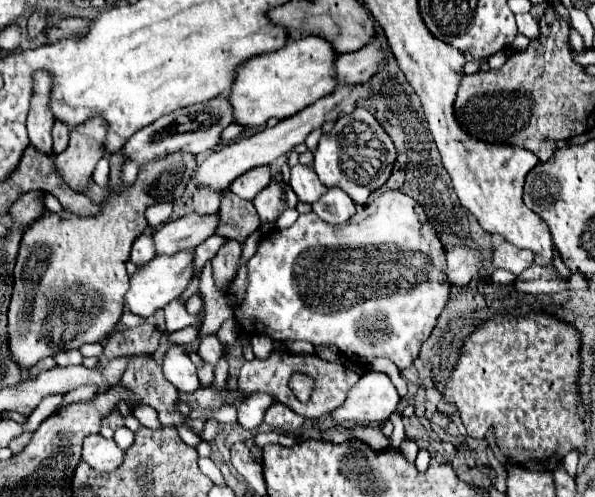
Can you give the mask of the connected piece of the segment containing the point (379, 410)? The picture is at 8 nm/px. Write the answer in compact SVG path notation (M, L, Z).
M367 372L349 390L347 402L331 418L335 424L383 424L399 404L399 394L387 374Z

